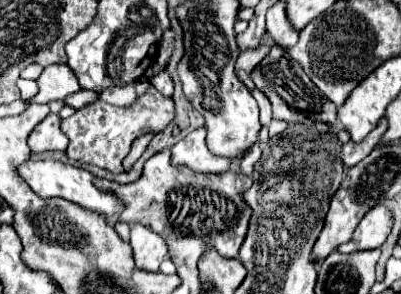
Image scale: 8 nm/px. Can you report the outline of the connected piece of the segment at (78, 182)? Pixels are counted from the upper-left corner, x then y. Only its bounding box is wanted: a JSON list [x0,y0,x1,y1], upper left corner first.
[19,161,123,219]

